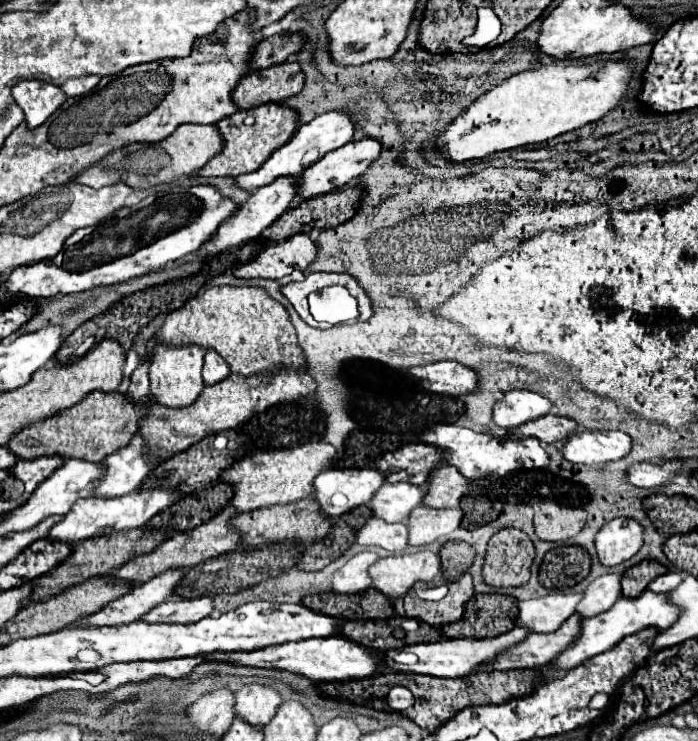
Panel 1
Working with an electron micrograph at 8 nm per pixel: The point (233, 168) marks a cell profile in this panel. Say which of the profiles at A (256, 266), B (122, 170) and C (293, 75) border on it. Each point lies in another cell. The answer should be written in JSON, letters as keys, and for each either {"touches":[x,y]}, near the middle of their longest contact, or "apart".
{"A":"apart","B":{"touches":[218,152]},"C":{"touches":[261,105]}}

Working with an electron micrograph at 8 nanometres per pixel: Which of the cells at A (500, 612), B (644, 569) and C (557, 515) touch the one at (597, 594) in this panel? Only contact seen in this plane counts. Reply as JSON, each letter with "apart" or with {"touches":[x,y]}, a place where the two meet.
{"A":"apart","B":{"touches":[621,585]},"C":"apart"}

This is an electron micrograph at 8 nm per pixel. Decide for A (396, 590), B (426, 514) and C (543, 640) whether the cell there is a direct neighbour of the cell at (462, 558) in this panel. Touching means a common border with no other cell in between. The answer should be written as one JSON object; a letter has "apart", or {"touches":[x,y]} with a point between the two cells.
{"A":{"touches":[440,566]},"B":{"touches":[458,540]},"C":"apart"}

